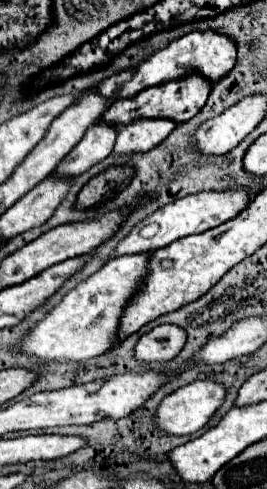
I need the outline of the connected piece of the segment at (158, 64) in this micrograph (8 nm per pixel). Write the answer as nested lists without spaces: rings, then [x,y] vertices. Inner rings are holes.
[[[196,30],[190,32],[178,40],[172,40],[166,48],[158,50],[156,54],[152,54],[148,60],[144,60],[142,64],[136,66],[136,70],[128,70],[122,72],[120,76],[112,76],[104,82],[100,82],[98,90],[104,96],[120,96],[120,98],[132,98],[136,96],[140,90],[162,84],[162,82],[170,82],[170,80],[178,80],[184,78],[192,72],[200,72],[202,76],[206,76],[208,80],[216,82],[220,80],[224,74],[228,74],[228,70],[234,68],[236,62],[236,42],[224,34],[218,34],[214,30]]]

